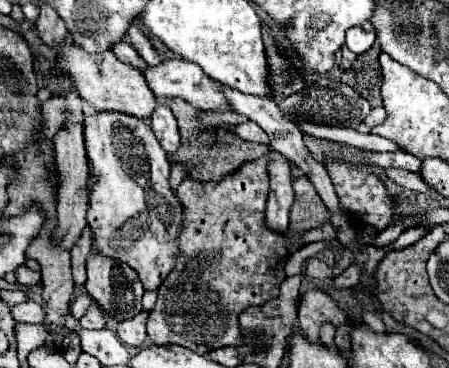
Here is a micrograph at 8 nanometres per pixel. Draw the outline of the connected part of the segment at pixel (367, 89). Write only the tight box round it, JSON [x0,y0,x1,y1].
[342,40,382,106]

